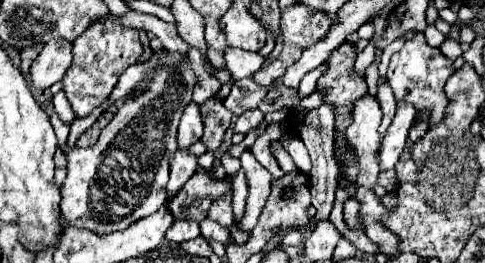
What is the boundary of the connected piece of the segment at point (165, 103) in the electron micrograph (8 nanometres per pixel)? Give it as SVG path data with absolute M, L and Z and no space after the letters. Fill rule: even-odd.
M189 61L157 69L145 91L135 99L127 99L111 123L101 131L99 141L87 149L67 149L63 121L57 113L49 115L59 147L67 155L67 177L61 187L61 213L69 219L69 225L105 235L123 231L123 227L129 227L165 205L163 191L169 179L169 159L177 151L177 125L183 109L191 103L191 89L195 83L197 77ZM109 139L127 141L109 147Z

